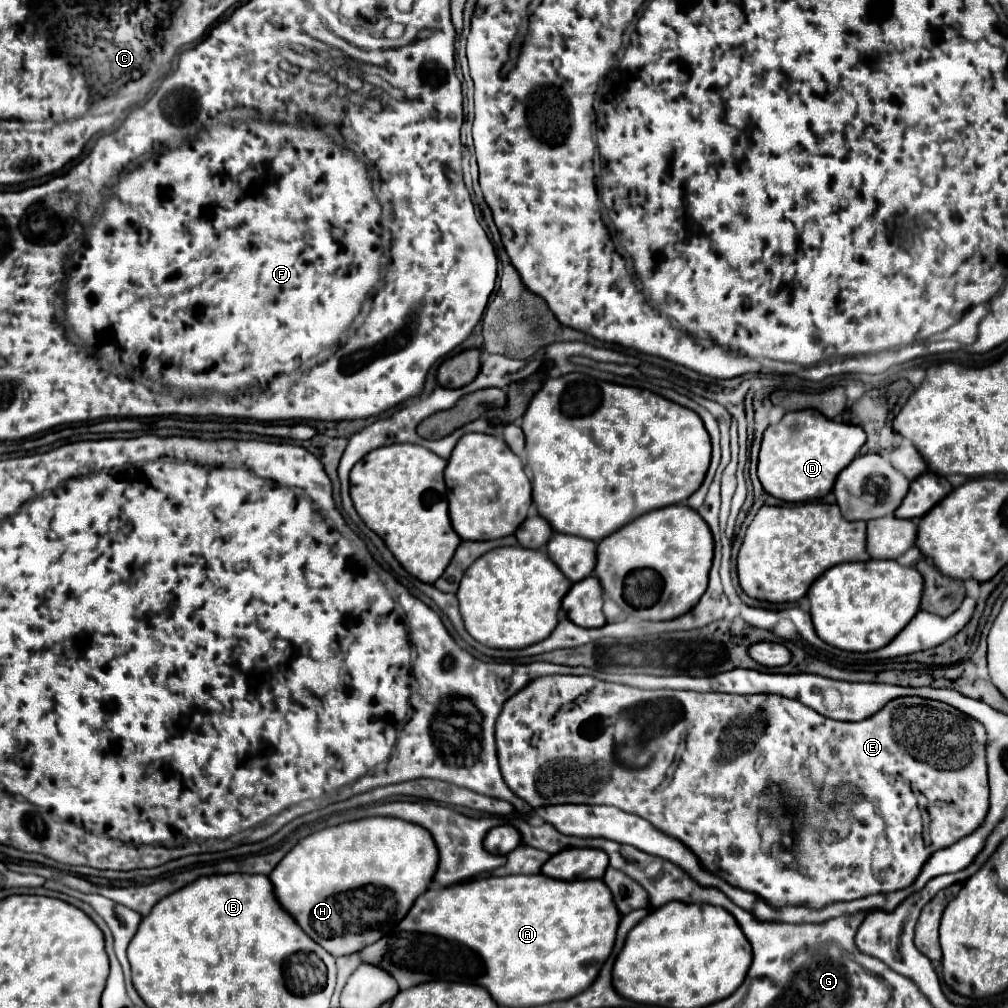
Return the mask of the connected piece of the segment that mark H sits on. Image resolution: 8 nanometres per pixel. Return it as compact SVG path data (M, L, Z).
M366 817L326 827L304 837L276 865L270 873L270 881L274 883L276 899L290 915L294 915L298 925L330 955L340 957L356 953L390 933L390 929L406 917L414 901L430 887L434 869L438 869L438 849L434 849L434 839L426 829L398 817Z

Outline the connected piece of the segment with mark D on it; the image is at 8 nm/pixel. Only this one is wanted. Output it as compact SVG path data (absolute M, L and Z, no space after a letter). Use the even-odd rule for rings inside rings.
M816 409L786 413L780 423L770 425L764 431L762 449L760 449L760 463L758 463L758 479L760 479L766 493L770 493L782 501L788 501L788 503L820 499L830 493L830 489L836 481L836 475L856 457L856 453L860 451L864 441L866 441L866 433L860 427L830 421Z

